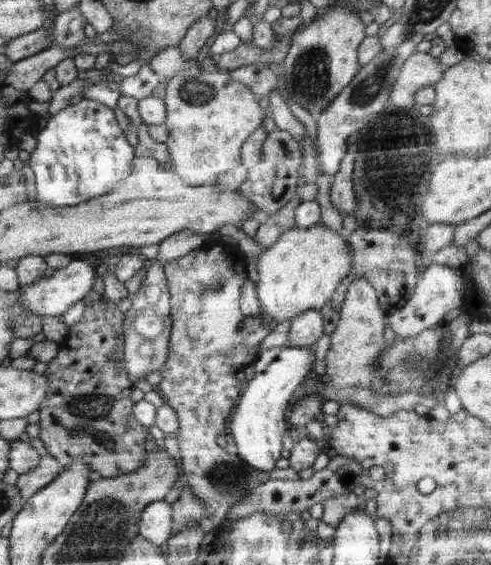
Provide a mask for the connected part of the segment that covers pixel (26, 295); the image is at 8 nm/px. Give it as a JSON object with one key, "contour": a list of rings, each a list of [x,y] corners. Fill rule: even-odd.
{"contour":[[[73,256],[68,266],[61,269],[55,269],[50,277],[42,277],[40,280],[29,285],[20,285],[16,290],[19,292],[18,300],[23,304],[25,310],[42,316],[62,316],[68,309],[82,301],[84,296],[92,290],[95,276],[99,270],[88,261]]]}

